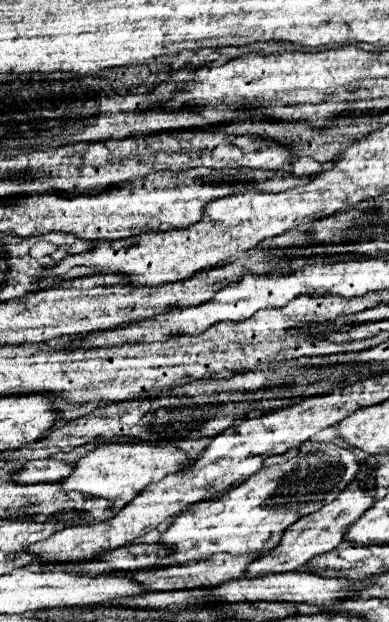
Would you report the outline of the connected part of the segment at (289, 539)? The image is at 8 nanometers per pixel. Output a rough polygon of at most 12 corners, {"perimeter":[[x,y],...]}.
{"perimeter":[[357,481],[293,523],[245,577],[299,571],[373,505]]}

